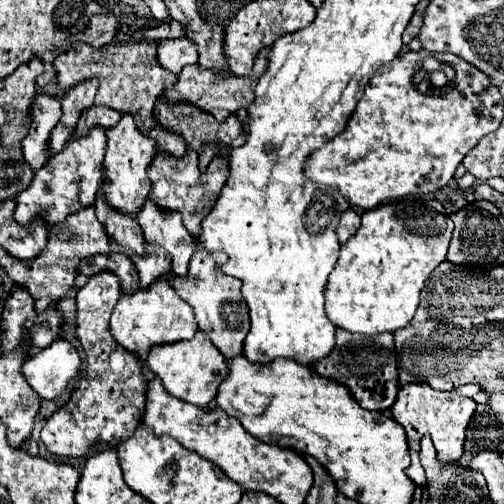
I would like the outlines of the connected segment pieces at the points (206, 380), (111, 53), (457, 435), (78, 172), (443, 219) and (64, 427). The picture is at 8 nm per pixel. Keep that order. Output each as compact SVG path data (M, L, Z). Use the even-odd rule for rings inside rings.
M197 332L197 336L191 340L151 348L149 356L145 358L145 364L149 366L151 372L155 372L163 380L171 396L195 406L207 406L217 396L217 388L227 374L225 358L201 332Z
M125 40L125 42L111 42L103 48L91 48L89 44L71 44L67 52L61 52L55 58L55 70L57 70L57 86L61 92L67 92L73 84L87 80L91 76L99 78L99 92L97 92L97 104L109 106L119 112L129 112L135 116L137 128L145 134L157 140L157 148L163 152L169 152L173 156L183 156L187 150L187 144L183 136L175 136L175 132L167 132L155 116L153 106L157 98L165 92L167 86L175 84L177 76L169 70L165 70L157 60L157 44L153 40Z
M411 382L399 390L397 400L391 406L391 414L407 432L407 442L409 442L409 452L411 452L411 466L407 468L407 476L417 486L425 486L423 468L419 464L419 440L421 440L421 436L429 434L433 438L433 444L435 444L435 450L437 450L437 456L441 462L455 464L463 454L465 430L469 426L471 416L475 414L475 408L477 408L477 402L473 398L461 396L455 390L449 390L449 392L435 390L427 382Z
M91 128L87 136L75 136L67 142L67 148L47 160L47 164L33 176L31 184L15 198L15 220L27 226L33 218L43 218L49 224L63 222L69 214L81 208L93 206L95 192L103 180L103 156L105 156L105 130Z
M409 198L395 204L383 204L367 210L361 216L361 228L357 234L341 244L341 256L329 274L325 290L325 312L327 318L347 332L357 332L363 336L375 336L381 332L395 332L405 328L419 306L419 294L431 272L445 260L449 240L453 232L453 222L439 200Z
M103 270L77 292L77 338L87 354L85 376L79 378L71 400L57 410L41 430L41 440L57 456L83 456L95 442L123 442L133 436L145 408L147 378L141 360L121 348L111 336L109 318L121 296L119 278Z

